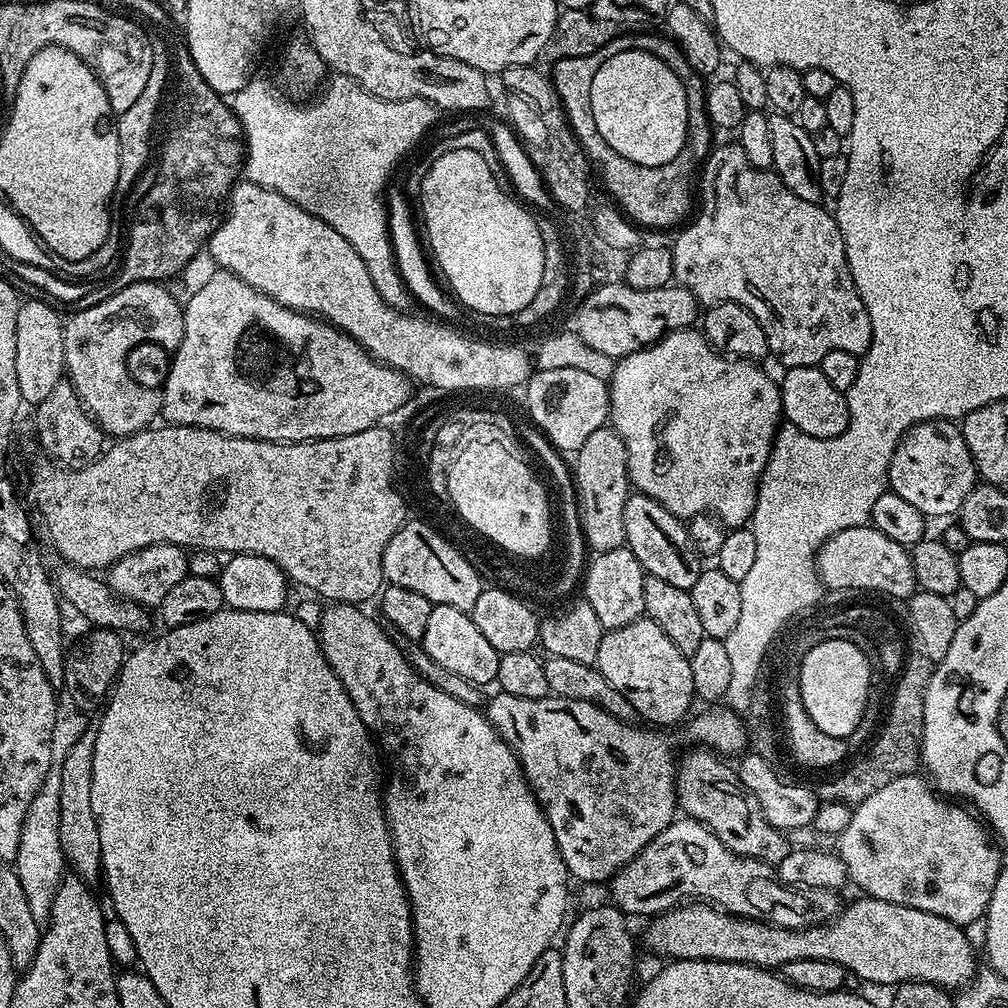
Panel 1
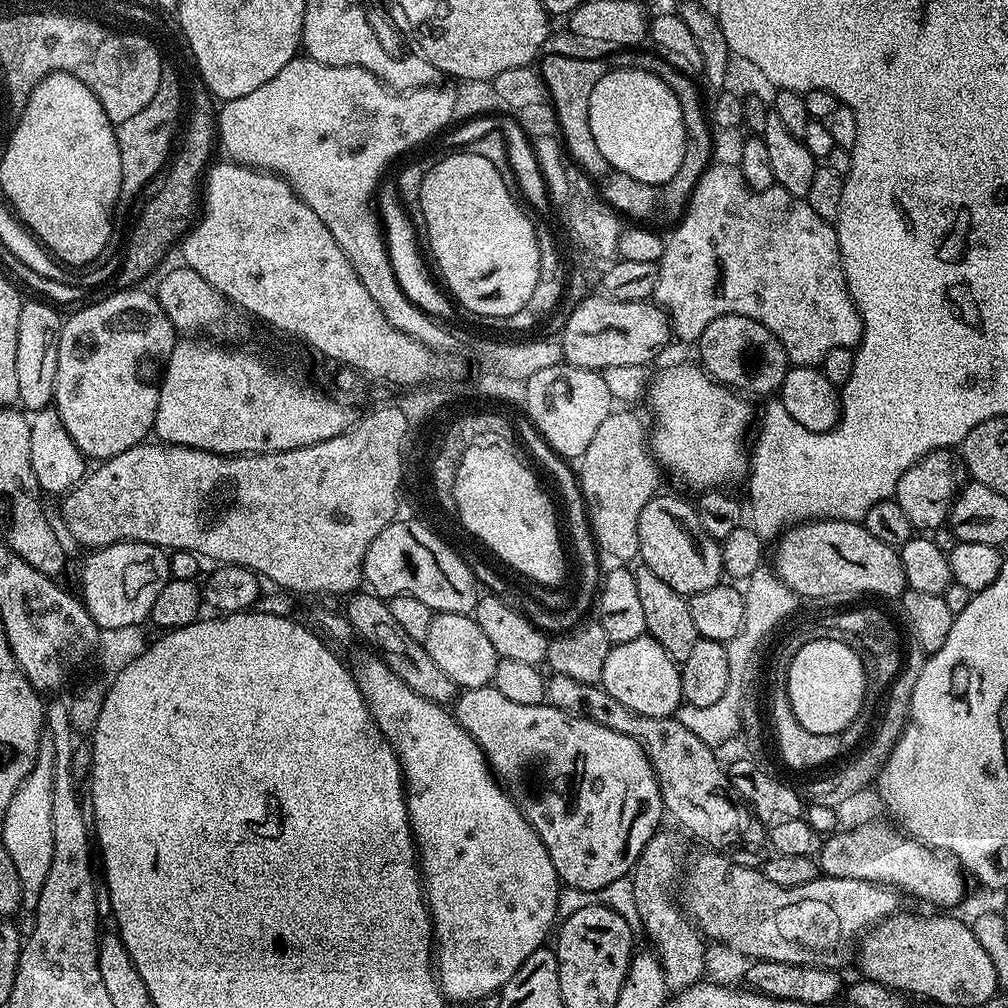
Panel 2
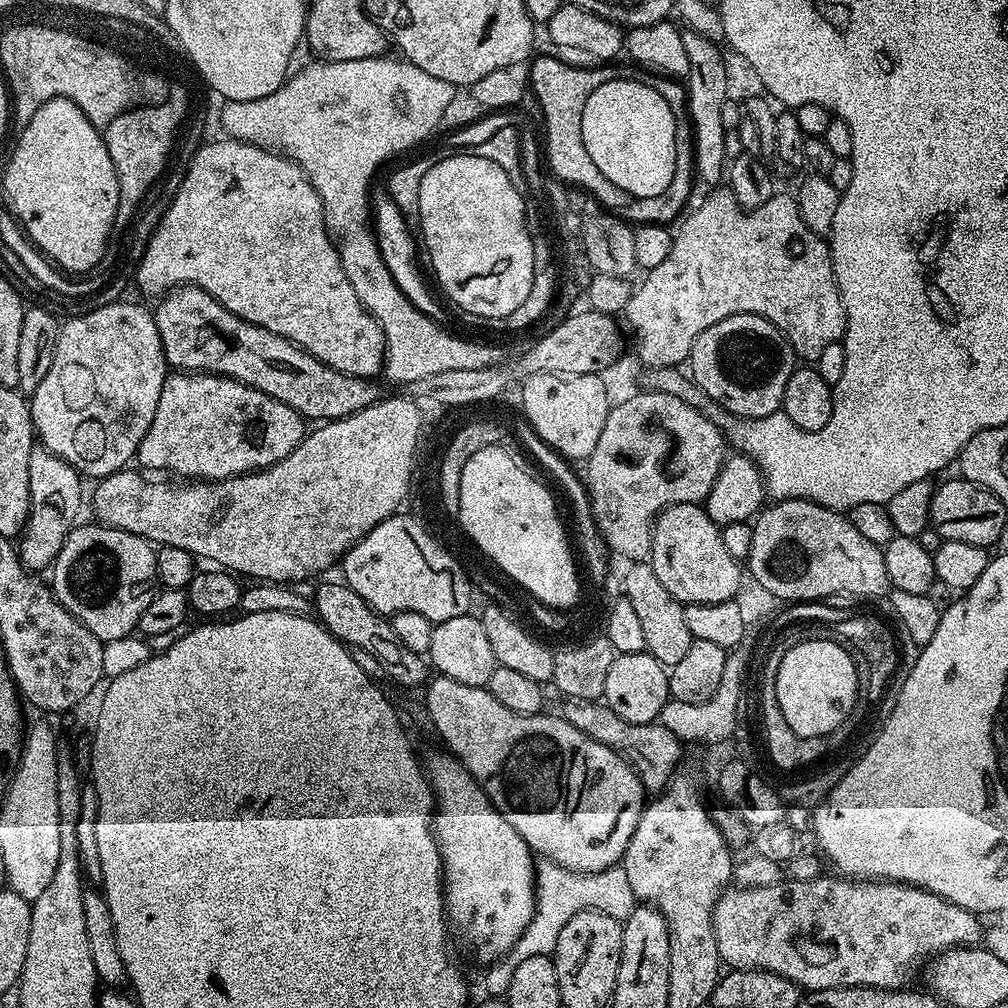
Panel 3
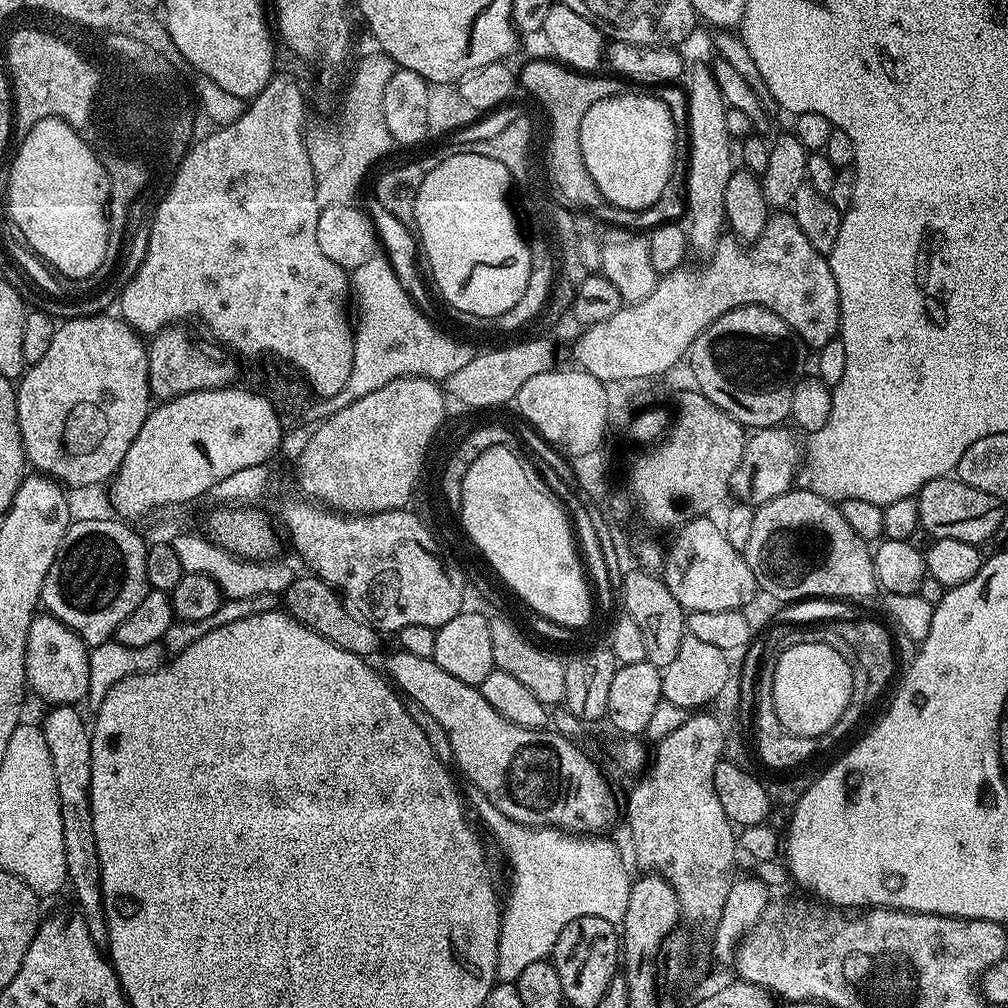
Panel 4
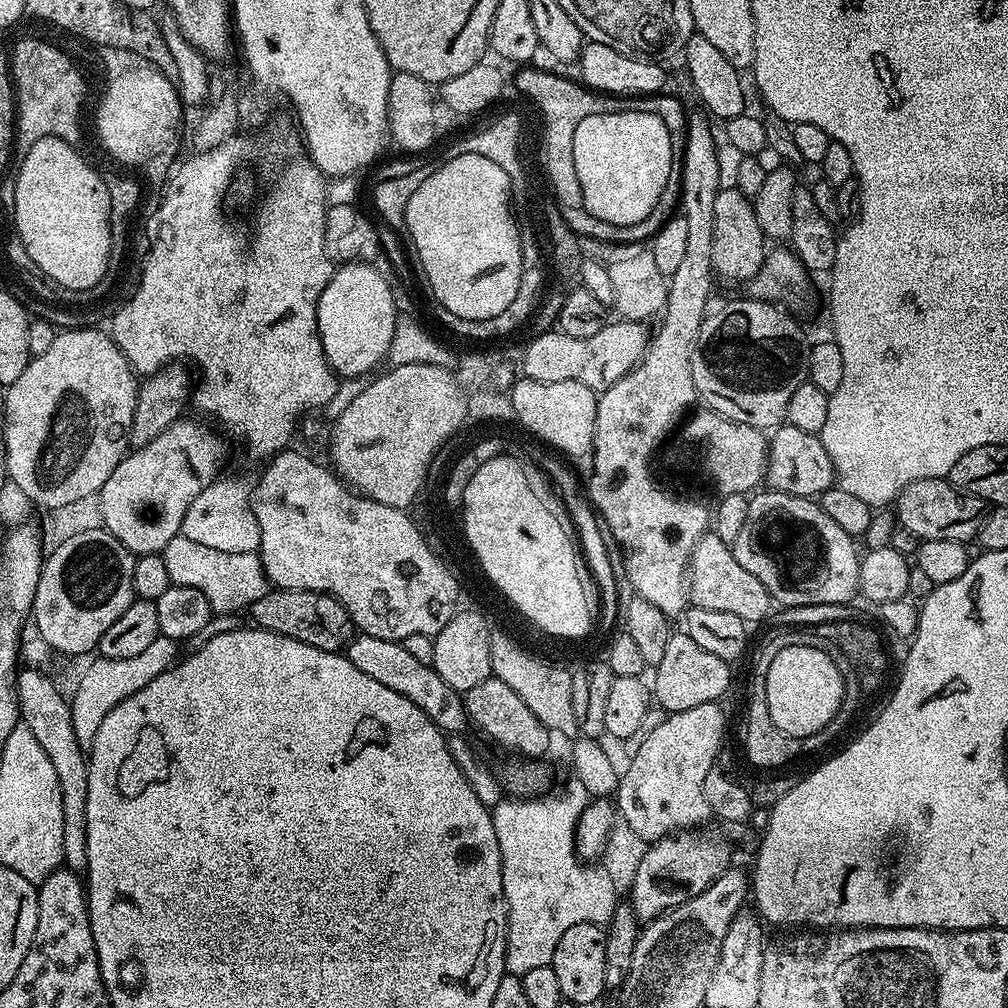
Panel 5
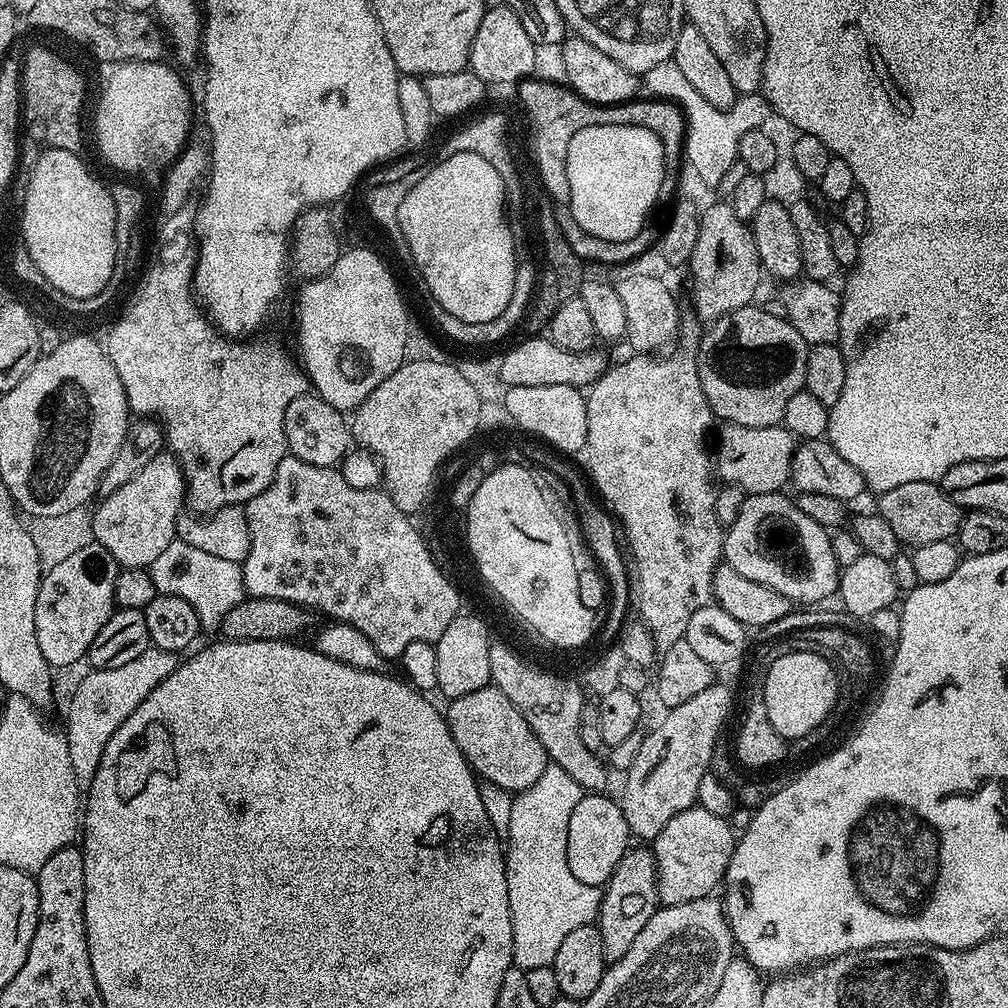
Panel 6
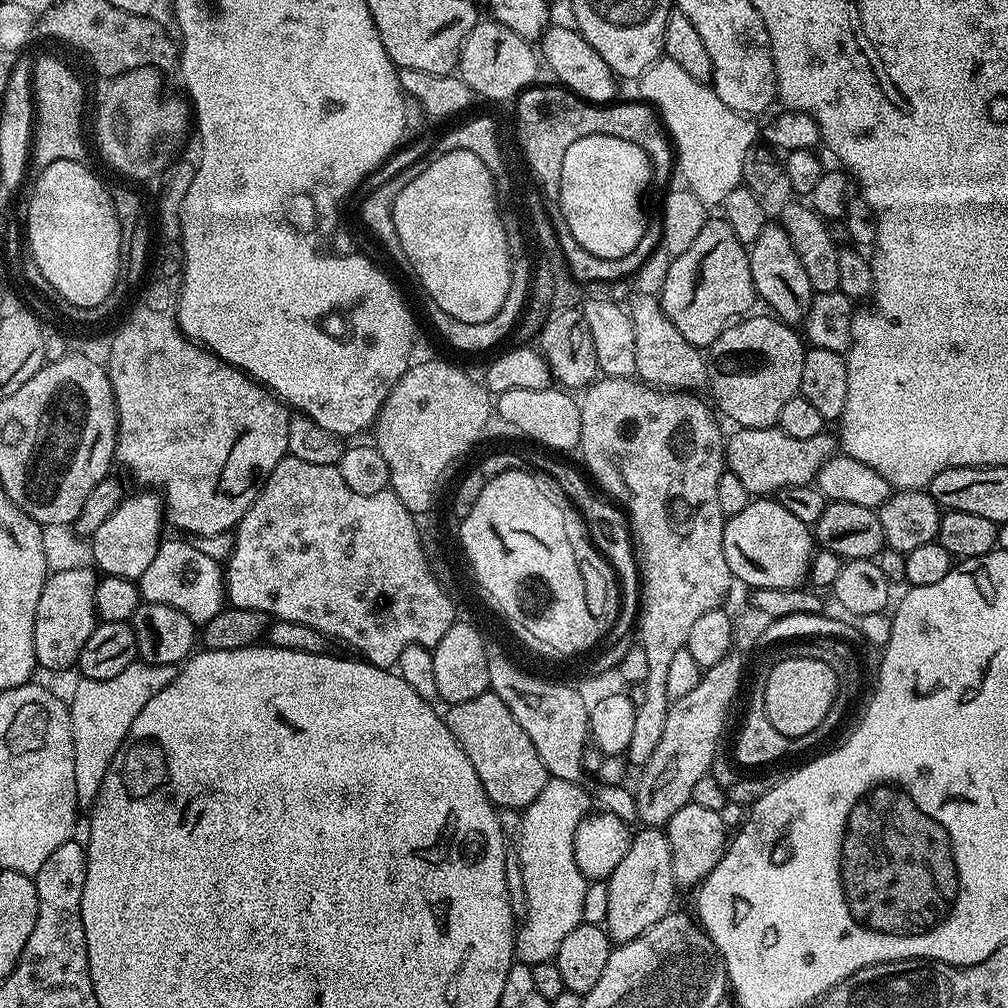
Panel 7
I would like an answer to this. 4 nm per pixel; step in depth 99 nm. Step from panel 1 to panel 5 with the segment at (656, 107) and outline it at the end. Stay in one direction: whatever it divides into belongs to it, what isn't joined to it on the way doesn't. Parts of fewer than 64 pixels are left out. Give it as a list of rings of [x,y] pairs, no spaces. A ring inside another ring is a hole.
[[[655,110],[624,111],[590,114],[588,124],[600,132],[588,132],[588,144],[574,148],[574,169],[582,188],[592,188],[592,180],[596,180],[596,196],[587,196],[587,208],[601,216],[602,222],[633,226],[654,210],[666,190],[666,178],[673,172],[672,134]]]

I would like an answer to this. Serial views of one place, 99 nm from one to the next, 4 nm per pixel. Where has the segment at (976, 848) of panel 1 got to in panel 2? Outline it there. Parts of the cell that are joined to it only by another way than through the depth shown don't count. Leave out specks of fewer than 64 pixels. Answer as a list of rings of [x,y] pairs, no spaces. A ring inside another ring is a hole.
[[[868,820],[857,828],[837,830],[823,841],[818,853],[818,868],[825,876],[858,878],[925,900],[936,910],[952,910],[964,896],[966,876],[951,856],[917,844],[899,831],[887,828],[880,820]]]

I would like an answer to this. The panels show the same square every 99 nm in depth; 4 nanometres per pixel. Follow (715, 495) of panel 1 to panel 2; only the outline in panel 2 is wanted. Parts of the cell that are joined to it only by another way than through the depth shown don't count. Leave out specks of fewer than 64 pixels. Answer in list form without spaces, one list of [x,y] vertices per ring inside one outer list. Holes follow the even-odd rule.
[[[672,364],[651,377],[646,388],[646,401],[652,411],[647,445],[657,465],[667,475],[669,472],[682,487],[720,490],[728,486],[731,480],[739,476],[741,479],[750,467],[750,452],[747,447],[744,449],[744,431],[753,427],[754,412],[752,416],[752,408],[748,405],[751,403],[743,395],[713,380],[703,367],[693,364]]]

